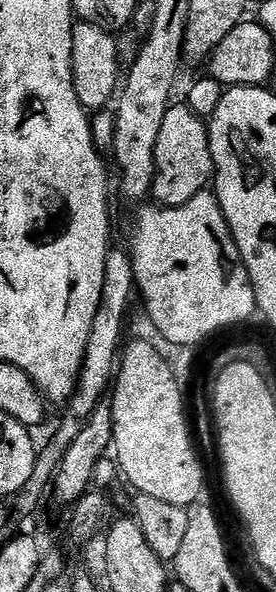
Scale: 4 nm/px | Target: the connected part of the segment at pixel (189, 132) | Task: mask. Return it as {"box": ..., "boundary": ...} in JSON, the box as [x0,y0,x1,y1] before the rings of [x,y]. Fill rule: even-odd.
{"box":[151,105,214,206],"boundary":[[[170,105],[167,116],[163,116],[163,128],[159,131],[159,144],[155,144],[155,176],[151,198],[159,206],[182,206],[187,204],[195,196],[206,193],[205,186],[214,181],[213,157],[211,156],[211,144],[209,143],[209,127],[206,119],[201,118],[188,105]]]}

